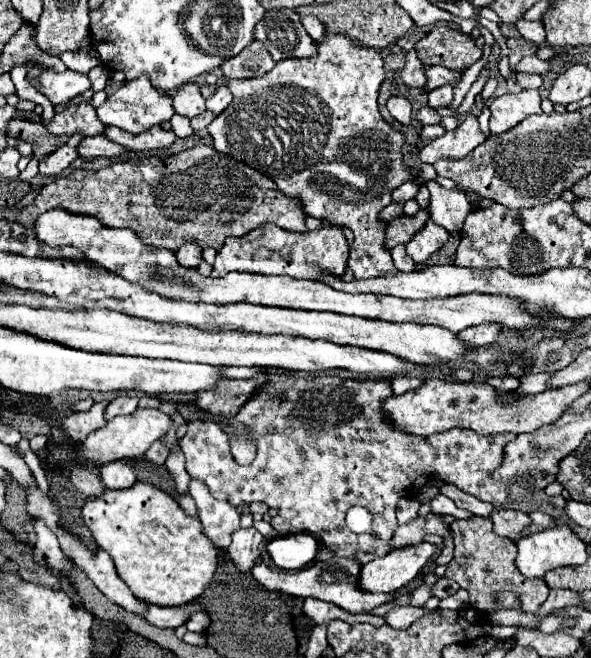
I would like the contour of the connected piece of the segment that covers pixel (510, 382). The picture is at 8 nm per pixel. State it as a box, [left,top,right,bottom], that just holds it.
[486,377,520,391]

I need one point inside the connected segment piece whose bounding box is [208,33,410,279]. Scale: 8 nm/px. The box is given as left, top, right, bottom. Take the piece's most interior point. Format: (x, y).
(313, 125)

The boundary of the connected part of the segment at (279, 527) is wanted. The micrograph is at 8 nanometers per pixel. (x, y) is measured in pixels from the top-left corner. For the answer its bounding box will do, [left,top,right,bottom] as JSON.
[180,373,532,565]

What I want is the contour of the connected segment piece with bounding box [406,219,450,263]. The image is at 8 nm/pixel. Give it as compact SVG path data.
M428 219L428 223L424 225L424 229L420 233L416 233L412 237L412 241L406 245L406 253L416 261L416 263L424 263L432 253L436 253L446 241L448 241L448 231L440 225L436 225L432 219Z

